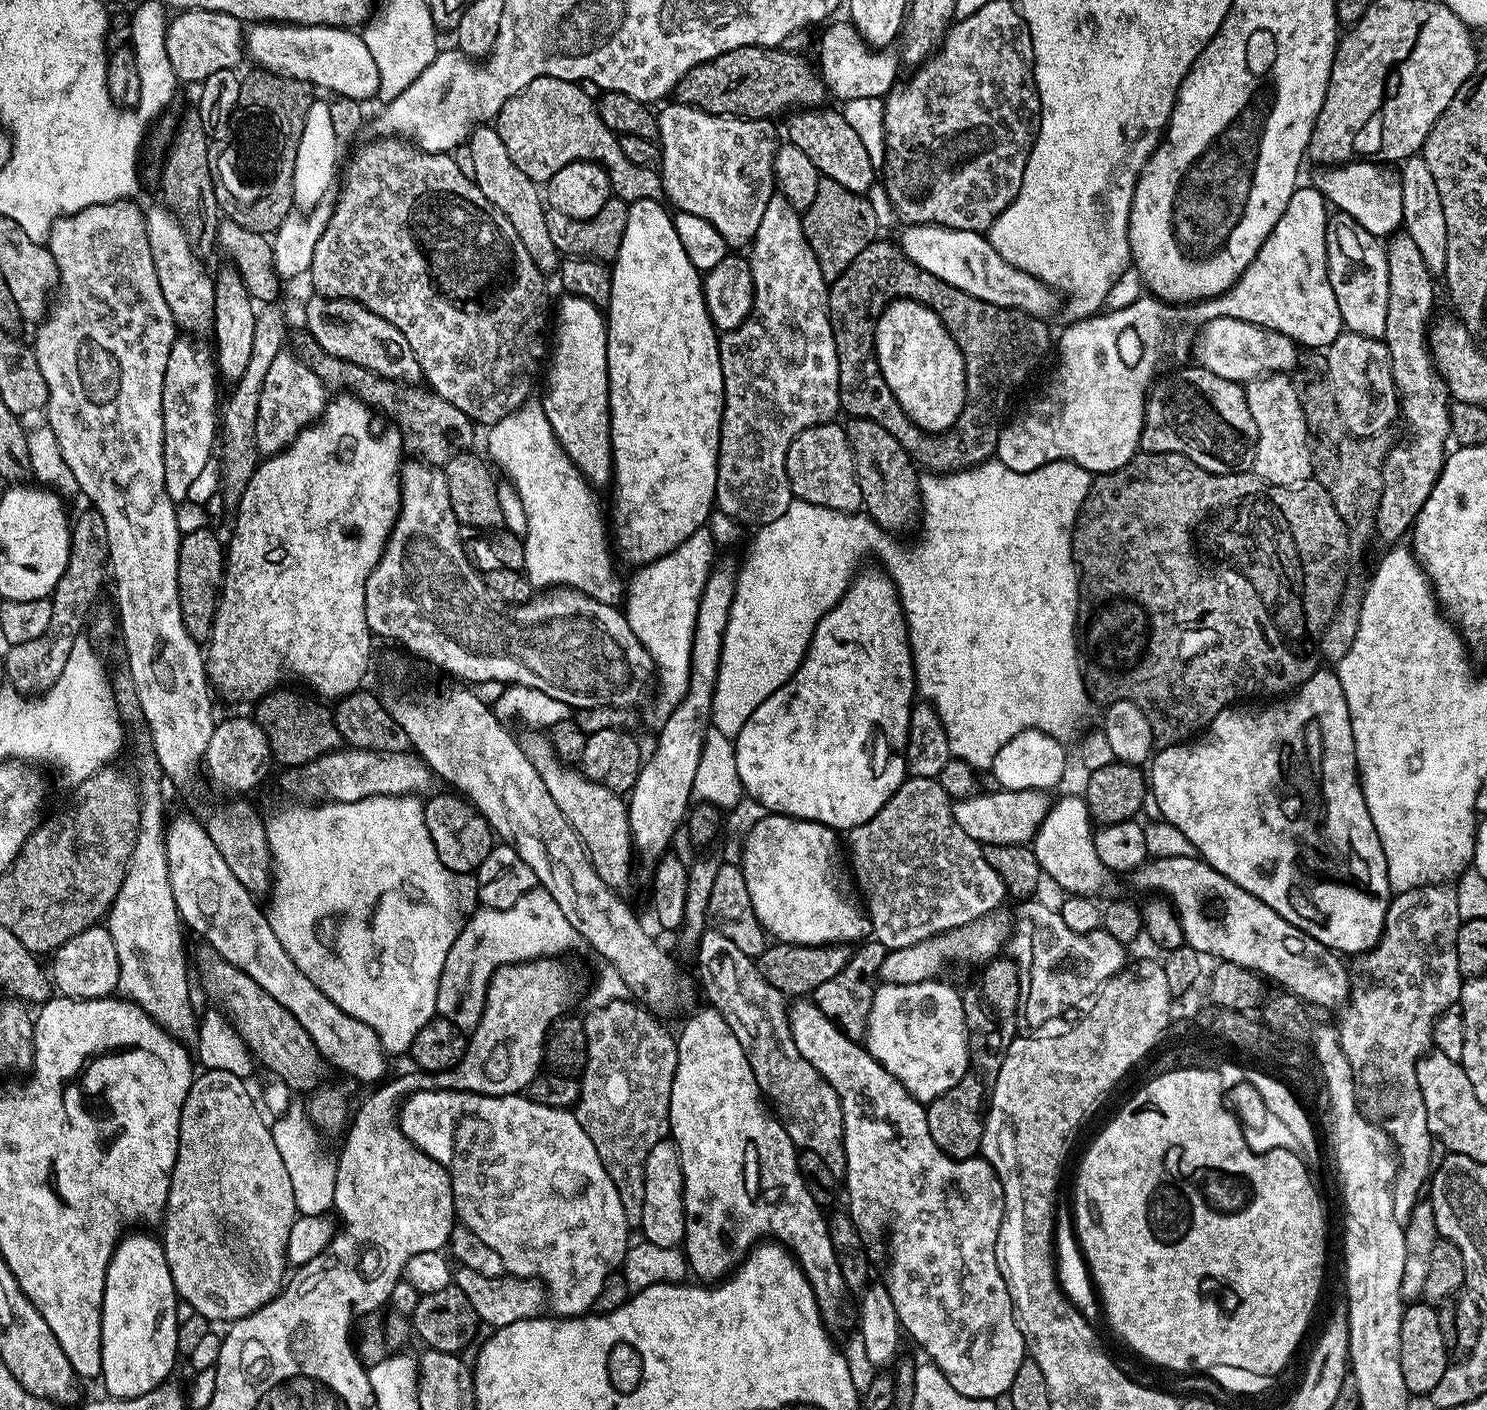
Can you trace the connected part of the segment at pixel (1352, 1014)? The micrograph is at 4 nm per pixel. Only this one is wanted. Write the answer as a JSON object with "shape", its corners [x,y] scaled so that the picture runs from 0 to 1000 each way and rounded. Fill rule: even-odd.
{"shape":[[[973,626],[970,627],[960,627],[956,630],[951,631],[946,631],[945,633],[939,633],[933,639],[933,652],[938,654],[941,650],[948,650],[948,652],[944,652],[941,655],[941,658],[944,661],[936,661],[936,660],[931,660],[929,666],[925,669],[925,672],[921,675],[915,675],[914,678],[911,679],[910,686],[907,691],[907,711],[903,713],[902,718],[904,721],[902,722],[901,726],[900,726],[900,731],[901,733],[901,741],[902,742],[902,748],[905,748],[905,753],[908,753],[908,759],[911,762],[911,767],[912,768],[912,779],[915,781],[918,789],[922,794],[925,794],[926,797],[930,800],[931,804],[936,808],[936,813],[939,821],[939,835],[936,838],[936,852],[937,852],[937,864],[941,866],[946,866],[947,862],[951,858],[952,854],[956,853],[956,848],[955,845],[958,845],[959,840],[962,837],[962,832],[964,828],[964,822],[963,823],[963,813],[964,809],[960,796],[959,796],[959,782],[956,779],[956,773],[954,770],[954,762],[952,761],[952,755],[957,749],[964,743],[964,729],[966,723],[976,712],[980,711],[982,709],[982,701],[983,700],[983,693],[980,688],[980,662],[980,660],[982,659],[983,655],[982,649],[980,648],[980,640],[979,639],[978,629],[974,628]],[[968,644],[968,661],[952,661],[955,658],[955,652],[957,650],[960,650],[962,647],[966,647]]]}

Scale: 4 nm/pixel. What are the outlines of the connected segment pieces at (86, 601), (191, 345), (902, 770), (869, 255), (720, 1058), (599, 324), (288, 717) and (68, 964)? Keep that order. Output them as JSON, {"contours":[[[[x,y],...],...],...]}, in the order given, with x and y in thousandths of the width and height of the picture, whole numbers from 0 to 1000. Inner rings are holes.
{"contours":[[[[63,360],[58,362],[52,369],[50,367],[48,372],[48,391],[46,394],[45,403],[34,423],[34,437],[30,450],[23,455],[7,457],[3,465],[5,483],[13,491],[29,491],[39,482],[46,470],[48,457],[56,449],[59,441],[58,437],[69,417],[69,411],[71,411],[73,396],[71,369],[67,362]]],[[[120,240],[112,257],[112,268],[109,279],[110,297],[110,345],[117,356],[126,355],[128,345],[133,342],[136,333],[141,331],[140,326],[147,315],[147,289],[145,292],[145,270],[147,264],[144,255],[131,244],[131,240]]],[[[594,404],[580,406],[574,411],[568,423],[550,441],[543,464],[538,470],[537,476],[521,492],[518,492],[518,495],[515,495],[515,498],[512,498],[512,501],[510,501],[507,506],[504,506],[502,515],[499,515],[499,518],[494,523],[496,550],[498,552],[500,561],[503,565],[506,564],[517,577],[533,579],[537,582],[547,582],[563,589],[572,589],[585,583],[585,580],[588,580],[588,577],[590,577],[590,574],[593,574],[597,567],[608,557],[611,546],[608,540],[608,533],[611,528],[611,513],[615,494],[617,493],[616,476],[613,469],[613,459],[611,455],[611,442],[605,429],[605,423],[603,420],[603,413]]],[[[594,169],[586,171],[580,180],[569,189],[565,196],[559,199],[556,205],[555,218],[557,225],[560,228],[561,245],[564,248],[564,274],[565,274],[565,288],[573,296],[582,296],[585,299],[590,299],[604,311],[604,313],[615,324],[615,328],[619,333],[627,336],[634,336],[641,333],[645,333],[655,329],[661,329],[662,326],[668,326],[670,323],[671,308],[677,300],[675,291],[681,284],[681,277],[696,262],[699,255],[705,250],[705,233],[701,226],[691,224],[683,218],[672,218],[666,214],[658,213],[652,209],[644,206],[639,201],[635,200],[628,194],[619,191],[615,186],[607,181],[602,172],[597,173]],[[601,213],[617,213],[622,216],[625,220],[632,224],[636,234],[640,238],[644,245],[646,247],[649,255],[649,288],[644,296],[642,303],[642,313],[633,316],[630,311],[625,311],[624,321],[619,321],[619,311],[620,306],[613,300],[607,291],[607,288],[602,284],[599,274],[596,272],[594,265],[592,265],[591,257],[588,251],[589,229],[595,218]]],[[[473,713],[471,718],[468,718],[460,726],[460,730],[455,735],[455,744],[456,745],[456,756],[453,762],[453,770],[451,773],[451,793],[449,794],[449,802],[451,808],[456,815],[457,822],[457,829],[459,830],[459,838],[460,839],[460,881],[459,887],[463,894],[465,904],[471,909],[484,909],[494,900],[495,897],[514,878],[528,883],[531,888],[535,891],[538,896],[539,901],[542,904],[542,906],[546,910],[546,914],[549,918],[549,923],[551,927],[551,934],[557,943],[568,942],[574,936],[574,922],[570,916],[569,909],[566,909],[566,904],[564,901],[564,892],[561,892],[561,884],[558,884],[557,877],[557,867],[552,855],[547,852],[545,844],[542,844],[542,838],[538,832],[538,824],[537,822],[537,815],[533,811],[533,808],[529,804],[529,801],[525,798],[524,794],[518,788],[514,778],[511,774],[510,767],[507,765],[507,759],[504,759],[504,753],[502,753],[502,748],[499,745],[499,741],[496,736],[494,736],[494,730],[483,719],[483,716],[478,713]]],[[[384,209],[379,211],[380,213],[377,216],[377,222],[373,222],[373,227],[377,230],[373,230],[373,238],[374,235],[374,245],[371,245],[370,247],[370,257],[367,261],[367,267],[369,264],[369,279],[364,282],[364,286],[366,288],[366,293],[367,296],[370,299],[370,302],[373,305],[374,312],[378,316],[378,319],[385,326],[385,330],[389,333],[393,338],[393,340],[398,344],[399,347],[403,348],[403,345],[411,344],[412,343],[412,339],[412,309],[410,308],[410,294],[409,293],[409,231],[408,229],[408,224],[406,221],[401,216],[397,216],[396,213],[393,213],[390,210],[386,210]]],[[[184,489],[171,497],[171,510],[178,518],[181,525],[182,538],[186,542],[192,542],[194,546],[198,546],[202,542],[207,542],[221,533],[225,533],[229,530],[230,526],[226,513],[223,509],[224,503],[217,499],[211,499],[201,496],[196,491]]],[[[63,657],[50,662],[41,672],[34,676],[34,695],[41,706],[50,709],[68,709],[79,703],[80,685],[79,672],[74,665],[72,657]]]]}

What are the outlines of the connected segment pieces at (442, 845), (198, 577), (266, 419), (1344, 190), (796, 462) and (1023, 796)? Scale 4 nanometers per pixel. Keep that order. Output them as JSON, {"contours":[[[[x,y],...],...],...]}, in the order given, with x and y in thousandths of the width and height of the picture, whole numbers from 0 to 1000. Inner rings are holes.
{"contours":[[[[309,564],[293,565],[285,567],[285,583],[295,609],[304,618],[319,619],[324,611],[331,605],[332,591],[328,581]]],[[[142,374],[130,376],[130,379],[123,379],[120,390],[120,427],[122,430],[122,441],[125,444],[125,450],[130,452],[132,456],[137,458],[143,453],[143,445],[145,438],[145,430],[148,425],[151,413],[151,401],[152,399],[152,389],[147,381],[143,378]]],[[[188,249],[182,257],[176,272],[172,306],[174,321],[178,324],[190,321],[200,311],[203,304],[206,304],[208,301],[212,301],[217,296],[219,289],[222,284],[222,281],[220,280],[221,279],[219,272],[206,256],[203,255],[198,249]]],[[[916,112],[911,114],[905,115],[902,117],[888,117],[884,119],[882,131],[890,138],[891,141],[903,152],[908,153],[913,157],[917,162],[921,164],[925,167],[933,169],[937,165],[941,164],[944,160],[944,146],[943,146],[943,132],[942,124],[937,122],[935,117],[926,113]]],[[[562,299],[548,301],[534,311],[529,325],[530,341],[533,343],[533,352],[562,363],[576,365],[579,362],[581,351],[578,347],[578,340],[576,338],[570,307],[564,301]]],[[[698,560],[687,562],[669,561],[667,562],[660,561],[649,567],[642,568],[640,571],[640,577],[644,586],[647,586],[647,589],[650,589],[650,591],[652,591],[652,594],[655,594],[660,600],[663,599],[693,599],[697,594],[697,588],[699,587],[700,582],[705,574],[705,562]]]]}

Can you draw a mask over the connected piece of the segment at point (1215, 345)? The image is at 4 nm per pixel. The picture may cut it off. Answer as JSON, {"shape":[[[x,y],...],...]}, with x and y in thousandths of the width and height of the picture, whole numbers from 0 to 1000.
{"shape":[[[816,226],[808,230],[805,235],[806,237],[803,244],[803,251],[806,260],[814,262],[814,265],[819,265],[819,268],[824,268],[833,273],[843,270],[845,267],[868,265],[875,250],[872,242],[865,237],[835,228],[833,226]]]}

